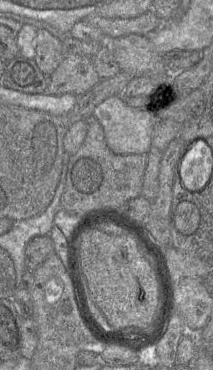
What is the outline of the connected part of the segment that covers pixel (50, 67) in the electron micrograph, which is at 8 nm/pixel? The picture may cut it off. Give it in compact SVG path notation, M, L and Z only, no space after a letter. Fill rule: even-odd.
M37 29L34 61L45 75L51 75L65 57L62 41L45 29Z

